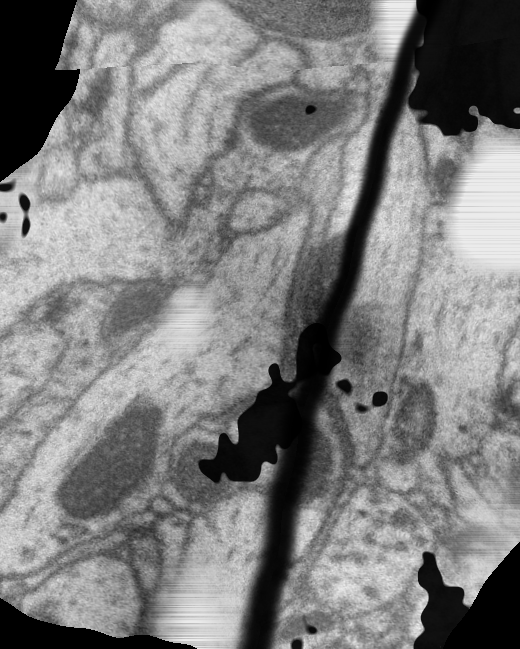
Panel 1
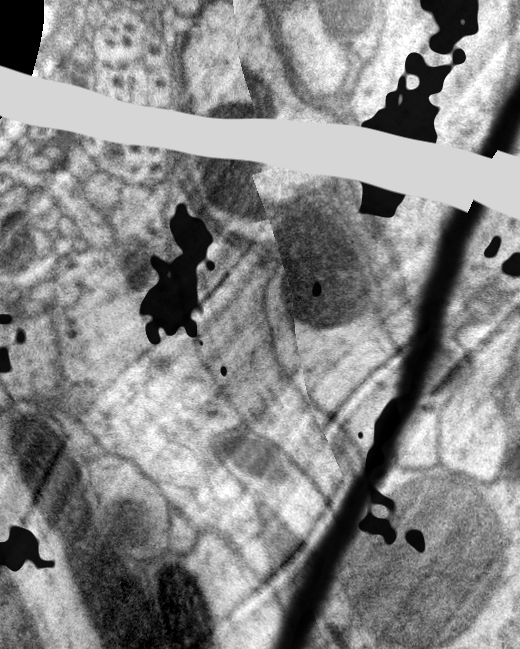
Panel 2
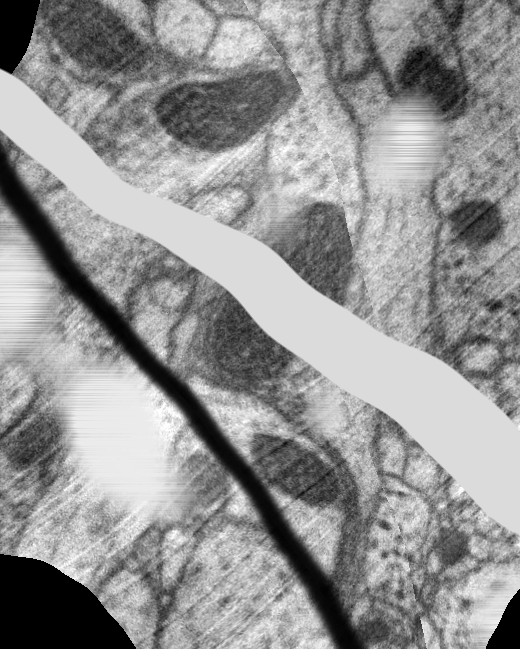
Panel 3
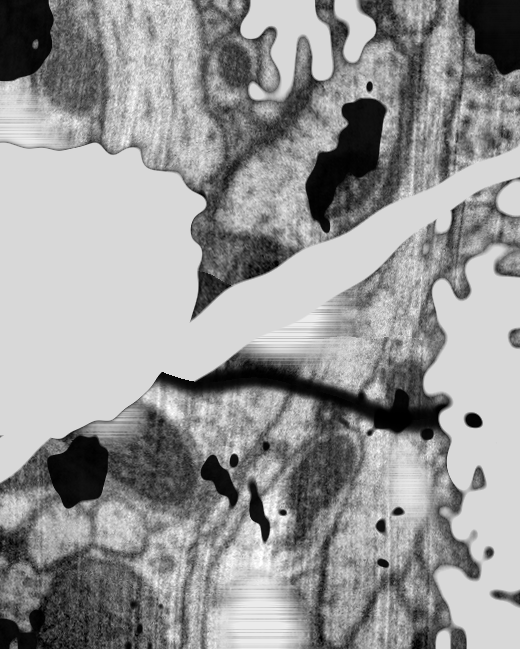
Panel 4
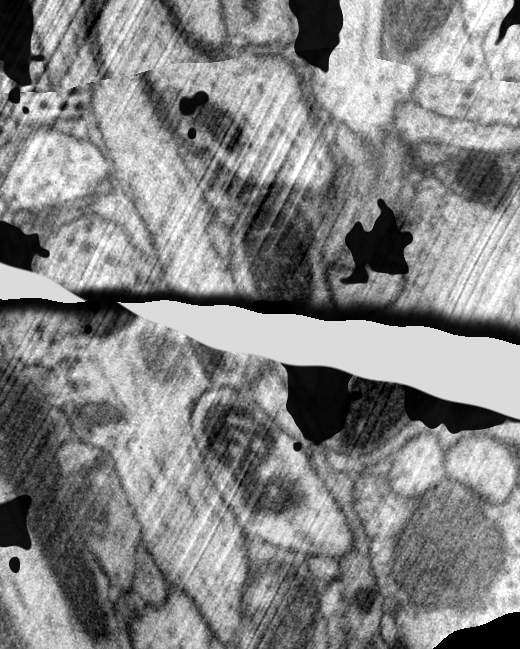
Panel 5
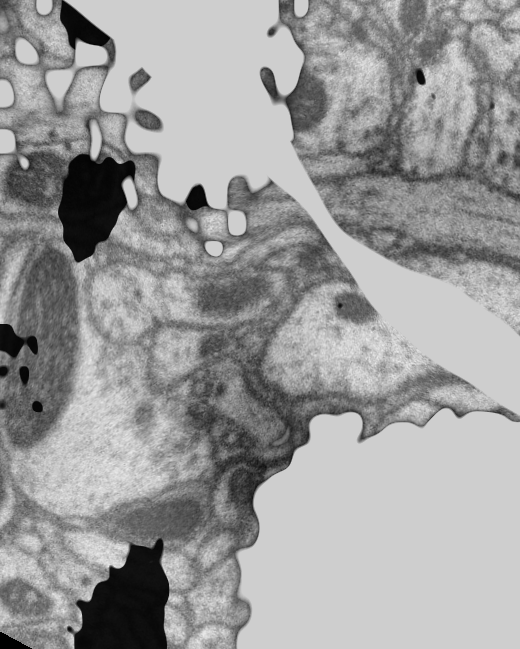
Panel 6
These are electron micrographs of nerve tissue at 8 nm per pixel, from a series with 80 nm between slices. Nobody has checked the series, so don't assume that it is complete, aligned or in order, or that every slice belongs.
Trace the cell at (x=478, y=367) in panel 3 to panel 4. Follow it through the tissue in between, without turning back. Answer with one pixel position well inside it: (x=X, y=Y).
(x=458, y=277)

